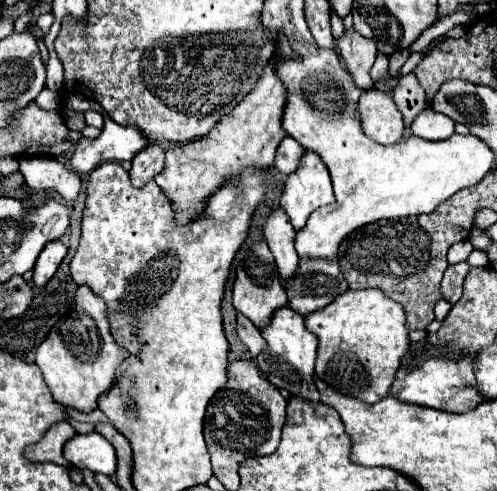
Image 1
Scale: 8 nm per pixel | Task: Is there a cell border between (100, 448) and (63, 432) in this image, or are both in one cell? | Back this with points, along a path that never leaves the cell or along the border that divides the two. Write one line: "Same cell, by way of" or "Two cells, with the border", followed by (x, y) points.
Two cells, with the border (71, 466), (63, 456), (63, 448), (67, 442), (71, 441), (73, 436), (78, 434)

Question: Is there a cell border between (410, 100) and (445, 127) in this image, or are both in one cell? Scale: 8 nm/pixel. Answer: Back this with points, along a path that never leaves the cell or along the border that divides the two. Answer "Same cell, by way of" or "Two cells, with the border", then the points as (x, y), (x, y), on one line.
Two cells, with the border (412, 135), (410, 125), (417, 117), (417, 114), (429, 106)

